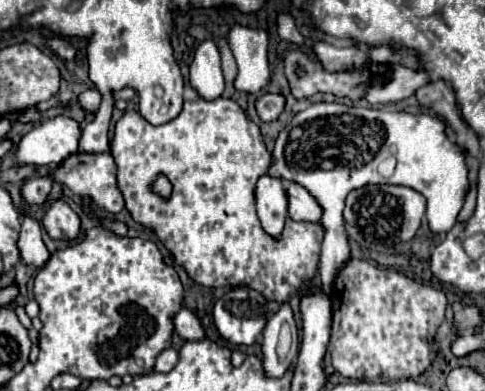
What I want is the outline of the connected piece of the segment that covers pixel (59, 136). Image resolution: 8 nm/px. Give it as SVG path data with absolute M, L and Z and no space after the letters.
M58 115L26 133L16 147L16 165L62 163L78 151L80 127L74 119Z

